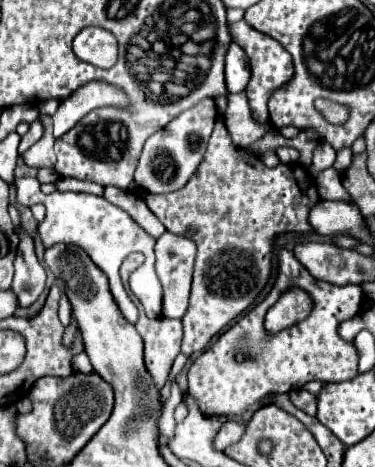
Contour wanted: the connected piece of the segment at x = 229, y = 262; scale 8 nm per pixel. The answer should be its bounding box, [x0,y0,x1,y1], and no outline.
[120,121,320,389]

